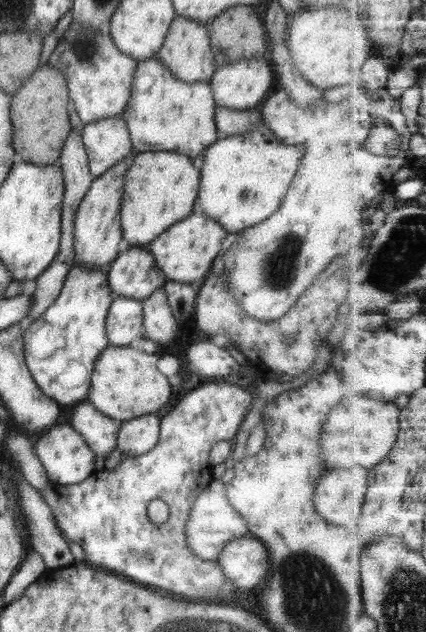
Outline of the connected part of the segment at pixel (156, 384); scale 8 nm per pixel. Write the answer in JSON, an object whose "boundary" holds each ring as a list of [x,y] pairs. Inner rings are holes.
{"boundary":[[[108,345],[100,352],[100,357],[94,365],[87,401],[94,405],[100,413],[112,419],[128,421],[148,414],[162,414],[160,407],[164,407],[170,399],[172,387],[168,377],[156,367],[158,355],[134,349]]]}

